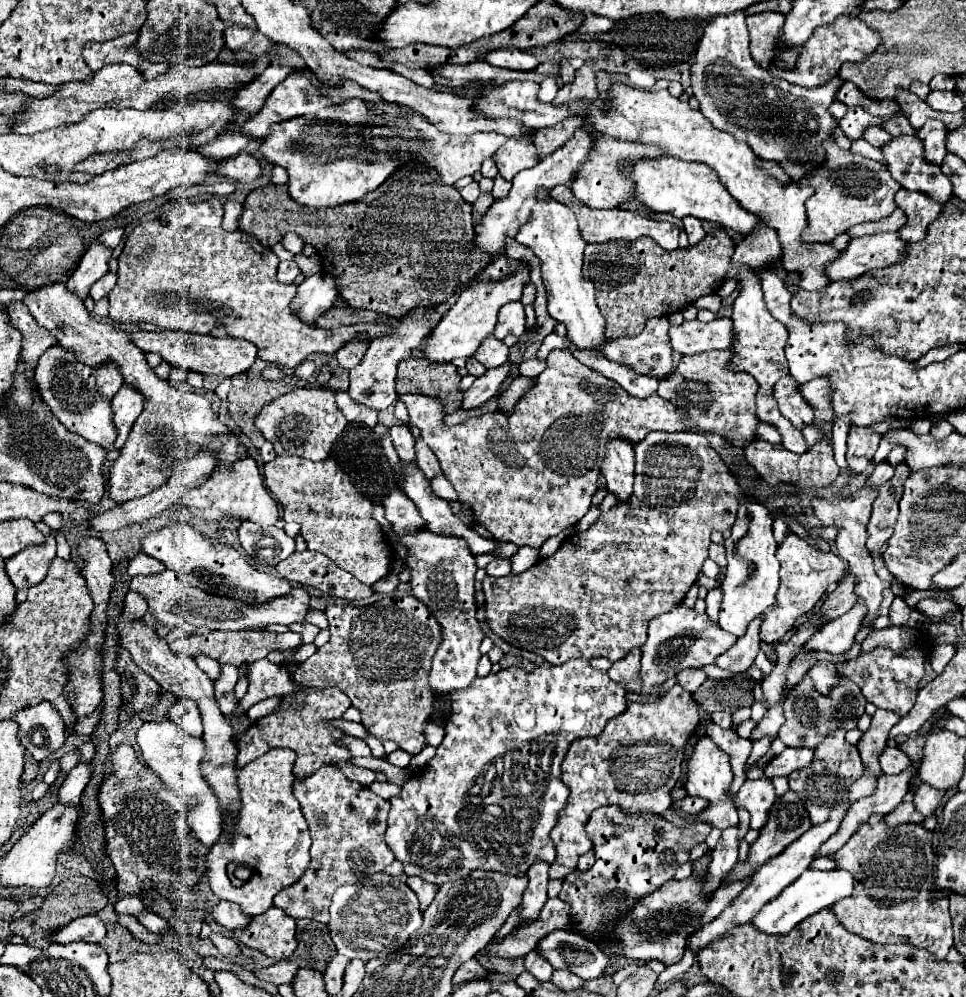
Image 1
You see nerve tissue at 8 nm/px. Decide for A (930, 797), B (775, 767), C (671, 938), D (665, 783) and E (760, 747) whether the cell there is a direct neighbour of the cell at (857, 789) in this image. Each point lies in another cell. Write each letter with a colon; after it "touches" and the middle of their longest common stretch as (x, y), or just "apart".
A: apart
B: apart
C: touches (687, 937)
D: apart
E: apart

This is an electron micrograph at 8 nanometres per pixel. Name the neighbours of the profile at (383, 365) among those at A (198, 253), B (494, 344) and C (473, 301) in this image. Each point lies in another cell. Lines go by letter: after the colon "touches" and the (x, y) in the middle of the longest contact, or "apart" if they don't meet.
A: touches (380, 334)
B: apart
C: touches (446, 312)

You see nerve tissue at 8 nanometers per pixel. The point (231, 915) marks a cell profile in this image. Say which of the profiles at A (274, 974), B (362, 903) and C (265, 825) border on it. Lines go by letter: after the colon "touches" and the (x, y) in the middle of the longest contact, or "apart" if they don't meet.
A: apart
B: apart
C: touches (237, 904)

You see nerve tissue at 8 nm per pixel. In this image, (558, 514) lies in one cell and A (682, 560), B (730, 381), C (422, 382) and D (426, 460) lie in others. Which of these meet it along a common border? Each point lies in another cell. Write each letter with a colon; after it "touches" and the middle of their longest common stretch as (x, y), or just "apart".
A: touches (659, 430)
B: touches (675, 406)
C: touches (427, 395)
D: touches (433, 453)

